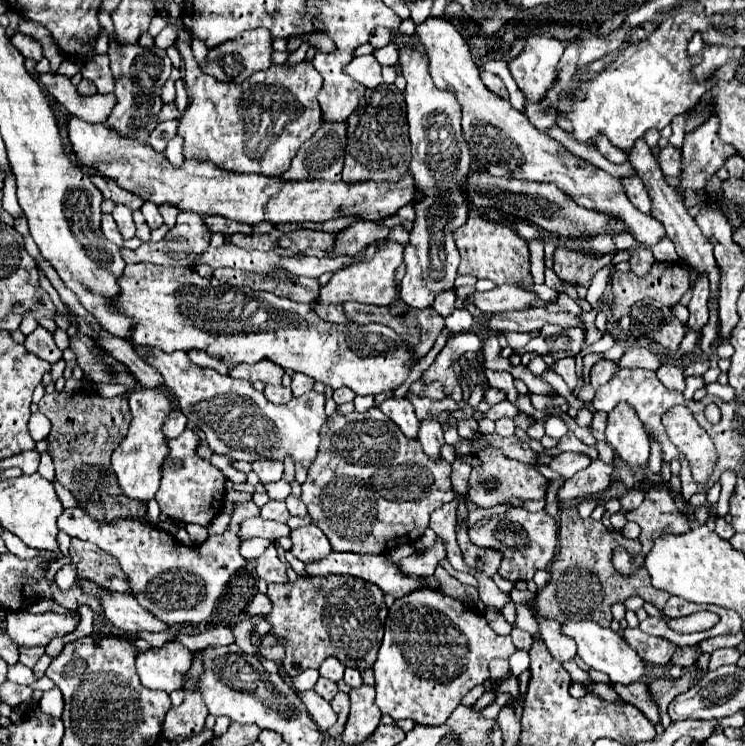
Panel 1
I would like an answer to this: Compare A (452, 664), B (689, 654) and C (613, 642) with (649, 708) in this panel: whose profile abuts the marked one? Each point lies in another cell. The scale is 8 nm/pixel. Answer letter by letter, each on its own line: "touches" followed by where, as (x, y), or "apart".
A: apart
B: apart
C: touches (628, 682)

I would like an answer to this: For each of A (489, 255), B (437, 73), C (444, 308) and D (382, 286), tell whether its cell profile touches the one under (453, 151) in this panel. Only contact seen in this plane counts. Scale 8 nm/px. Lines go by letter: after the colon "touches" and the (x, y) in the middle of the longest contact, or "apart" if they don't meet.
A: touches (454, 241)
B: touches (446, 90)
C: touches (439, 294)
D: touches (397, 292)

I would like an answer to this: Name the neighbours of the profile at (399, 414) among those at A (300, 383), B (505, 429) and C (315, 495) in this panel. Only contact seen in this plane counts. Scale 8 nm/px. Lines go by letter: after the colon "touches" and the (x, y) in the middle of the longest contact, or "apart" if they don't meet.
A: apart
B: apart
C: touches (395, 424)

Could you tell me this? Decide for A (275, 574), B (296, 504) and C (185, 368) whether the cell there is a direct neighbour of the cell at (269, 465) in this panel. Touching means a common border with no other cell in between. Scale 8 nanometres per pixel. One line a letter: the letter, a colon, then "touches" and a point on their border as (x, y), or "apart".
A: apart
B: apart
C: touches (267, 457)

